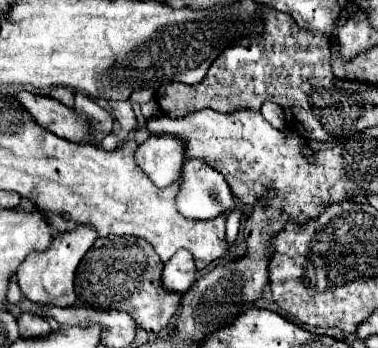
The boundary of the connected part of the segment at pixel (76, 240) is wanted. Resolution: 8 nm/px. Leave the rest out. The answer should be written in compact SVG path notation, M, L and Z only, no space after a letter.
M82 225L82 229L76 229L72 233L58 233L48 251L30 253L30 257L16 271L16 283L20 285L22 297L42 307L72 307L76 301L74 293L76 267L82 261L84 253L92 247L96 237L98 233L94 229Z

